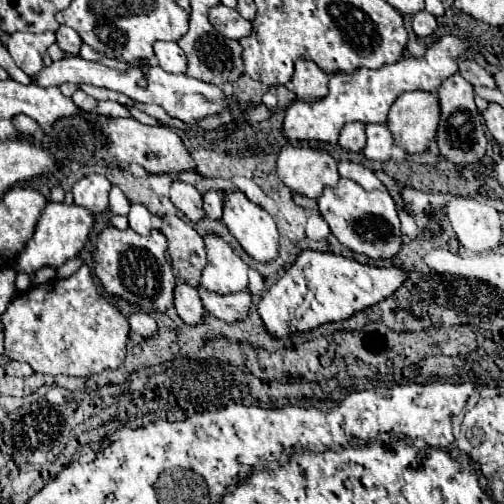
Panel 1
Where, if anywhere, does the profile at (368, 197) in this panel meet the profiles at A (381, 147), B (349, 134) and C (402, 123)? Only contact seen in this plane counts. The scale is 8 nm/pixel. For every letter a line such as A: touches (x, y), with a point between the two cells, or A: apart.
A: apart
B: apart
C: apart

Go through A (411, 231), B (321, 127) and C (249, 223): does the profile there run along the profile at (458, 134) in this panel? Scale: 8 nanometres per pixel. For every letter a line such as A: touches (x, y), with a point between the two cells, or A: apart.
A: apart
B: touches (444, 80)
C: apart

